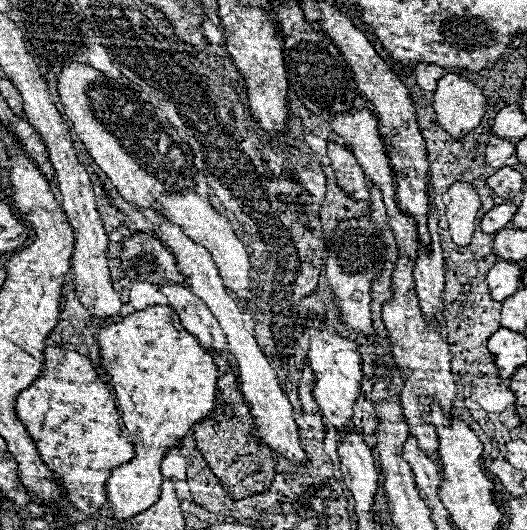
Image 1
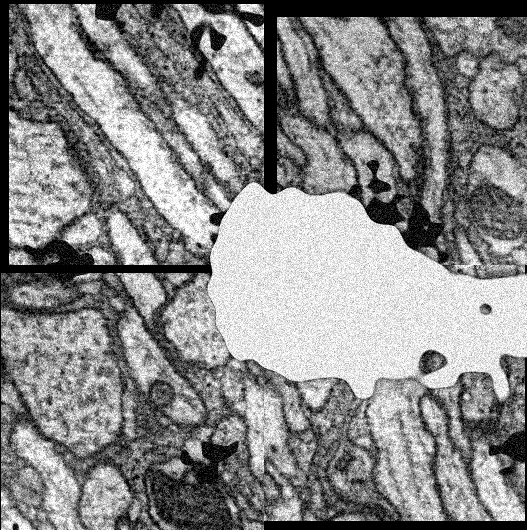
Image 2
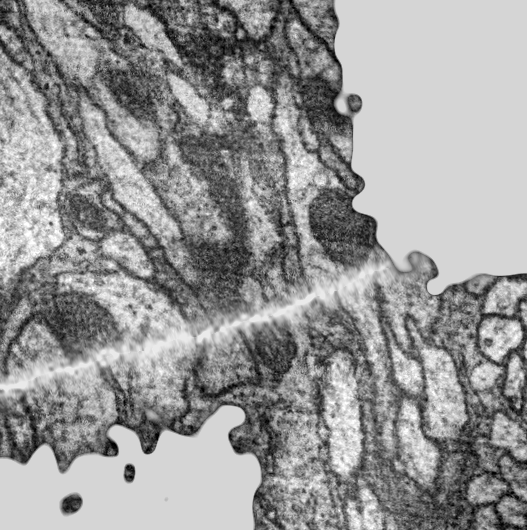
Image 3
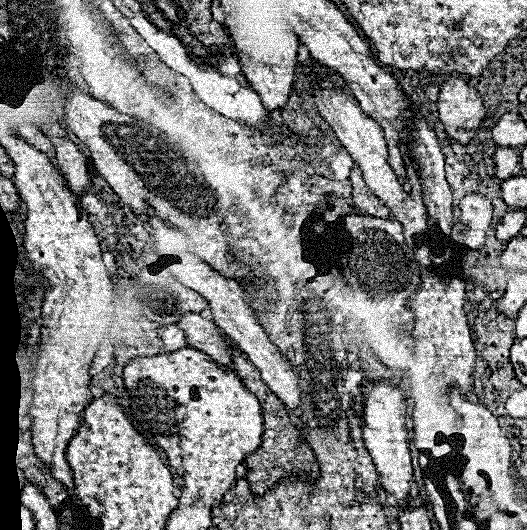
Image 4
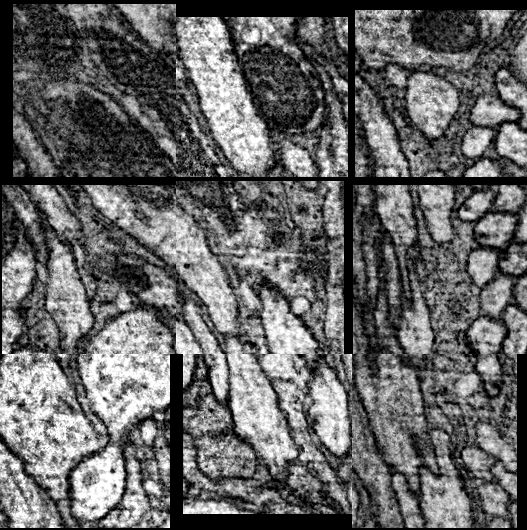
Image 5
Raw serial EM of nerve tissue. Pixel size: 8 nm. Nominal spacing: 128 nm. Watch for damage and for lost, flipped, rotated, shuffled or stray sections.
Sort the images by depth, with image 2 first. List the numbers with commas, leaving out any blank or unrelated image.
2, 5, 1, 4, 3

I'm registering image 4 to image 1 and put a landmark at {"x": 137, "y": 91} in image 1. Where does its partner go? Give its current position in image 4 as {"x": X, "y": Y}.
{"x": 163, "y": 132}

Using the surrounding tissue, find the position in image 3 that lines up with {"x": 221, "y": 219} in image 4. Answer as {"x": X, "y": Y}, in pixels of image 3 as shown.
{"x": 176, "y": 150}

